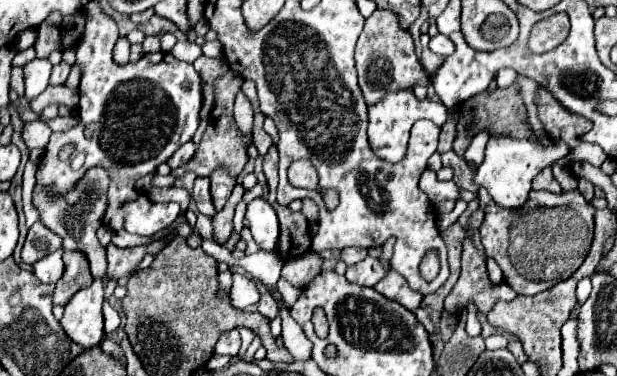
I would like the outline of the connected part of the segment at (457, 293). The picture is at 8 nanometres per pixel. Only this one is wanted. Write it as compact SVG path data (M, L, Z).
M470 235L464 239L462 249L464 251L462 251L460 279L456 281L454 289L446 297L446 309L458 307L458 305L466 307L468 301L474 301L478 311L486 315L492 309L492 305L498 301L510 302L518 295L504 282L498 285L490 283L486 273L486 261L476 251L474 243L470 241Z

